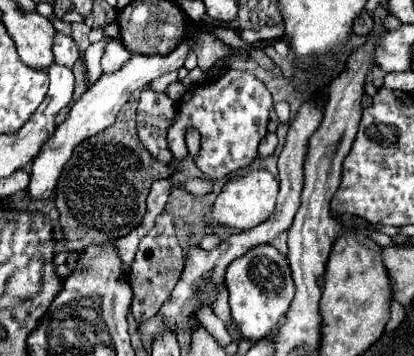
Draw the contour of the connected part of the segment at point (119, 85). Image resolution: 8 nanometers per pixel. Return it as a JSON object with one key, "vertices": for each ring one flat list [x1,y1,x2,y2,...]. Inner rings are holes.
{"vertices":[[183,40,171,54,167,56,143,56,143,54,133,54,131,60,117,72,113,74,103,74,93,86,89,86,89,90,73,104,67,120,57,126,55,134,47,140,47,144,41,148,41,152,37,154,37,158,33,160,33,166,31,166,31,182,29,182,29,194,31,198,47,198,55,184,57,184,57,178,61,174,61,168,63,164,71,158,73,154,73,148,87,140,89,136,95,136,99,132,103,132,105,128,109,128,117,116,117,112,121,110,121,106,131,98,131,94,135,90,143,90,145,84,153,82,157,76,163,76,167,72,173,72,173,70,179,70,185,62,185,56,187,56,187,50,191,50,191,40]]}

